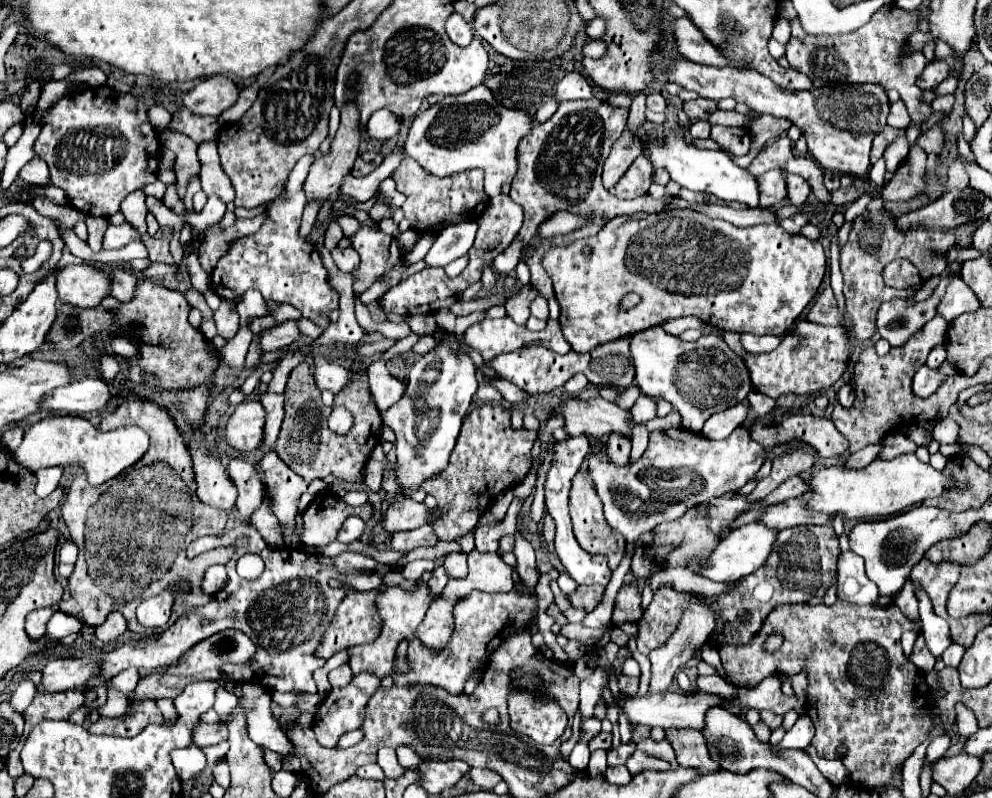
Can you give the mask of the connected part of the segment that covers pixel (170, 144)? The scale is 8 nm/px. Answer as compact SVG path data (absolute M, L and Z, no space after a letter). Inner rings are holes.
M164 133L164 145L176 153L177 193L182 202L190 181L200 177L200 159L196 155L196 143L182 133Z

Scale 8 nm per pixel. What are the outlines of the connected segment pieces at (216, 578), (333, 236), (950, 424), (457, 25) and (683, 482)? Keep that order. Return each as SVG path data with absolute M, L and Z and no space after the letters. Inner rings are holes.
M225 565L211 566L205 573L202 590L212 596L221 591L227 582L227 572Z
M334 215L328 223L328 229L326 229L326 235L324 235L324 245L326 249L332 249L334 245L338 245L338 241L342 239L342 229L338 225L338 217L340 215Z
M944 417L934 425L934 439L938 443L956 443L960 437L960 425L954 419Z
M452 13L446 21L446 33L448 37L456 43L456 45L462 45L466 47L470 41L472 41L472 27L464 21L464 17L460 13Z
M736 427L726 439L712 441L688 429L656 429L650 433L648 451L628 465L612 465L604 457L604 443L592 443L584 463L592 475L596 493L604 505L606 521L612 529L634 543L646 531L664 521L682 517L690 507L708 503L726 491L738 491L746 481L754 479L764 461L764 447L752 441L746 427Z

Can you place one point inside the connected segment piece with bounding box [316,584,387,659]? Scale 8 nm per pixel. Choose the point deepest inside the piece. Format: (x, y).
(357, 620)

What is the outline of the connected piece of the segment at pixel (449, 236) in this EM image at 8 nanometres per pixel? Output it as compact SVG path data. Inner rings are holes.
M474 220L462 221L462 223L450 225L448 229L442 229L434 247L426 253L424 263L428 267L444 267L450 261L466 255L474 245L476 229L478 225Z

